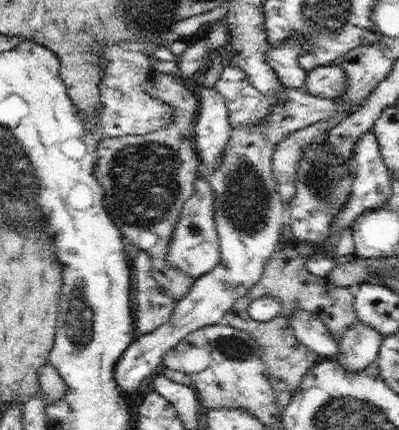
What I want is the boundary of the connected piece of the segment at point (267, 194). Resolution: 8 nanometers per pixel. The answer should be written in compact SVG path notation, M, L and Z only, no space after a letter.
M283 86L282 95L287 100L283 104L273 102L271 112L265 116L265 120L249 126L232 128L230 140L227 142L225 150L223 150L223 158L221 158L219 166L215 168L215 172L209 178L209 185L211 185L213 195L215 195L215 198L213 198L213 220L219 237L220 262L213 267L212 271L194 279L192 290L176 302L171 319L165 321L163 325L160 325L151 333L138 335L138 339L135 338L126 352L118 358L114 366L113 379L117 381L117 385L121 387L123 393L130 394L135 391L141 385L143 379L151 375L162 364L165 353L178 345L179 340L183 340L187 334L203 326L224 322L224 315L231 310L235 301L247 295L249 290L262 279L265 266L283 245L283 227L287 223L287 210L283 206L283 199L277 192L277 183L275 183L272 172L272 155L277 144L291 132L303 129L321 120L336 117L339 121L347 114L351 114L353 109L359 108L359 105L363 104L363 101L361 101L361 103L355 105L355 103L343 101L339 96L331 99L319 97L305 89L287 86Z

